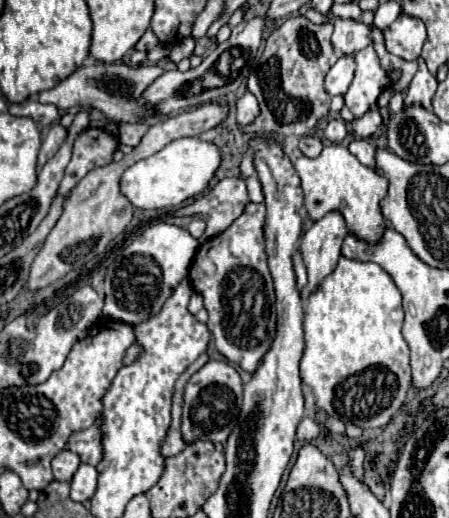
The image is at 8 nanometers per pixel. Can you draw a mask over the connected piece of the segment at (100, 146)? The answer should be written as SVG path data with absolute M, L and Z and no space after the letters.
M88 127L84 133L80 133L74 141L72 159L66 167L66 175L60 183L58 193L68 195L88 171L108 165L112 161L116 147L118 141L100 127Z

